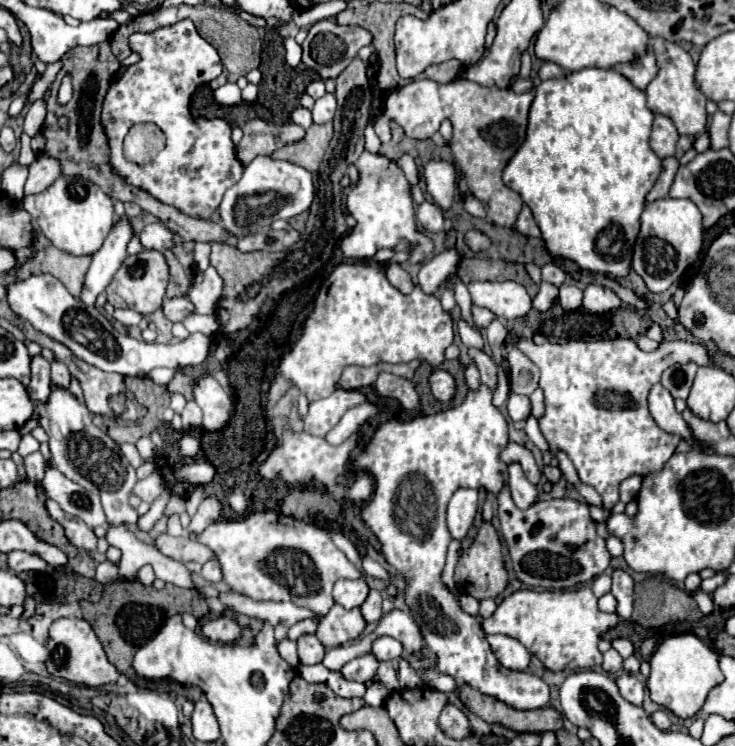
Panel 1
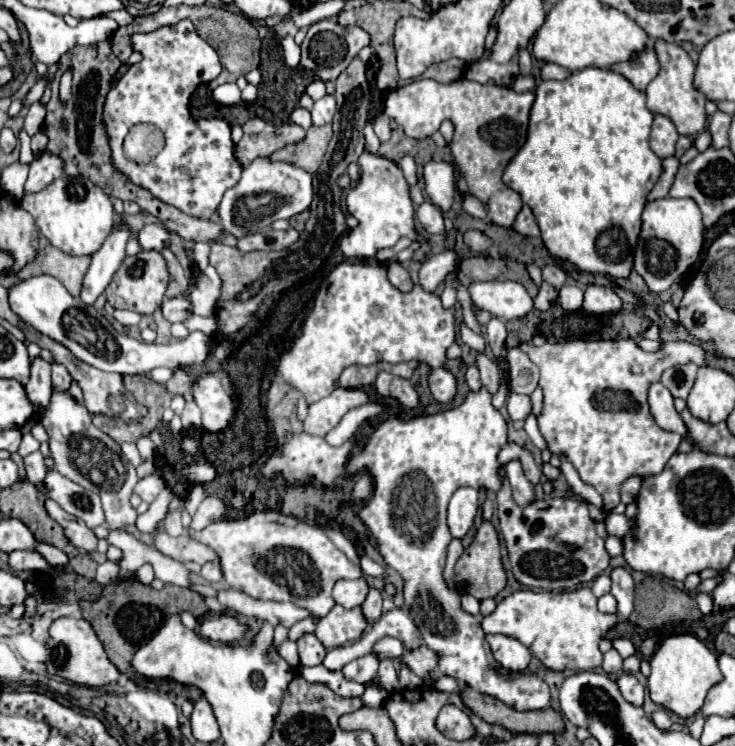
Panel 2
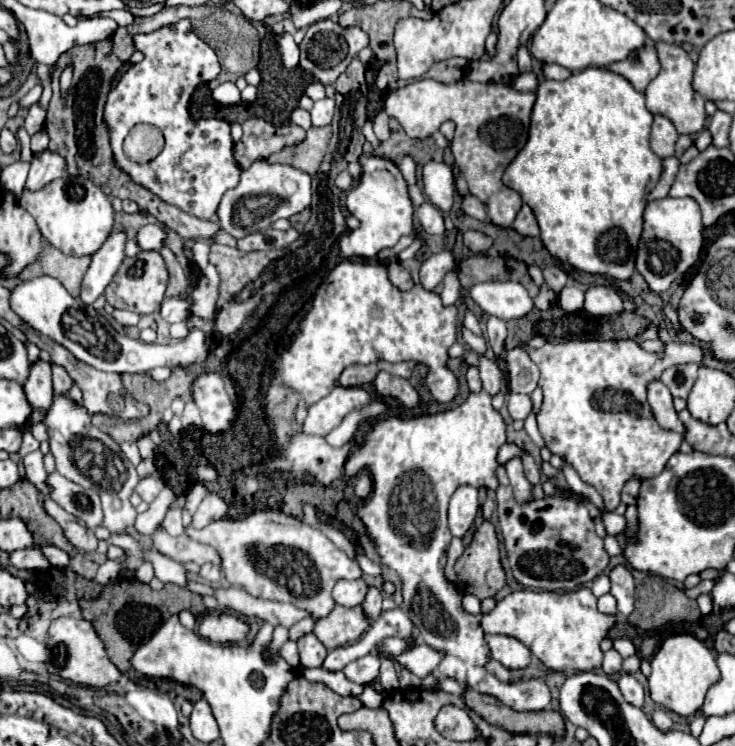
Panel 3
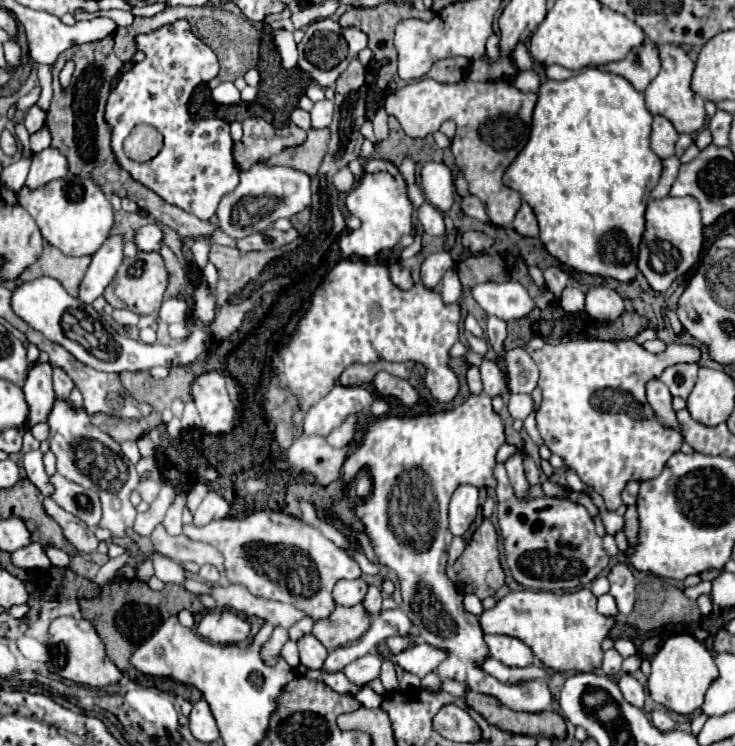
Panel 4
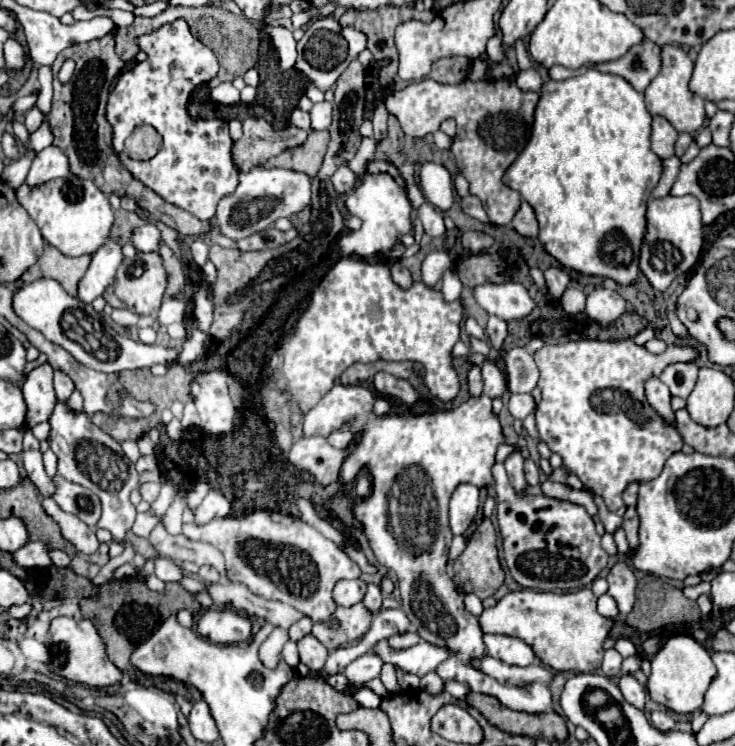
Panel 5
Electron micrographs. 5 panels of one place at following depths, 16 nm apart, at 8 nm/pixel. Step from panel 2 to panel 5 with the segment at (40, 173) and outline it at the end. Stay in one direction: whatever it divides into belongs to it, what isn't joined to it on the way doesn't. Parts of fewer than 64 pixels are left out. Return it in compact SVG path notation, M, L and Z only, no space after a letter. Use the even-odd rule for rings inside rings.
M48 146L32 162L32 168L28 172L28 186L40 186L52 178L64 178L70 174L70 162L68 156L64 154L62 148L58 146Z

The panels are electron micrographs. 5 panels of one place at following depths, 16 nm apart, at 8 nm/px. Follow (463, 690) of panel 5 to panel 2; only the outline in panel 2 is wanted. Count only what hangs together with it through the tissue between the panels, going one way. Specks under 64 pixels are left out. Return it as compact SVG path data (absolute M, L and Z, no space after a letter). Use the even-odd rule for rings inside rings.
M430 672L428 676L434 678L434 688L436 688L436 690L450 692L450 694L460 694L460 692L462 692L462 686L460 686L456 680L448 678L448 676L438 676L438 674L434 674L434 672Z

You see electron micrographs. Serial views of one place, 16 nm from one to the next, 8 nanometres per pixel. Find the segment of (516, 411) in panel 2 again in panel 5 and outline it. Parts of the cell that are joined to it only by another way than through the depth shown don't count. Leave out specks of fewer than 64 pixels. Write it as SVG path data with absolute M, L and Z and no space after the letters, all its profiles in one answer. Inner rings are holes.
M512 394L508 408L514 418L524 420L528 414L532 414L536 410L536 402L534 402L532 394Z

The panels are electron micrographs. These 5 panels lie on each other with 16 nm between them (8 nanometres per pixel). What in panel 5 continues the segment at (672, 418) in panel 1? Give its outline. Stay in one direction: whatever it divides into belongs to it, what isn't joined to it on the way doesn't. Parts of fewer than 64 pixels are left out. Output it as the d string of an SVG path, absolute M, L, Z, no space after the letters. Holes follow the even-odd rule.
M652 376L652 378L646 380L644 388L646 388L646 398L648 398L648 402L656 408L656 412L658 412L664 420L668 420L670 424L676 424L676 422L672 420L674 412L672 412L672 408L670 408L670 392L668 392L668 386L662 384L662 382L658 380L658 376Z

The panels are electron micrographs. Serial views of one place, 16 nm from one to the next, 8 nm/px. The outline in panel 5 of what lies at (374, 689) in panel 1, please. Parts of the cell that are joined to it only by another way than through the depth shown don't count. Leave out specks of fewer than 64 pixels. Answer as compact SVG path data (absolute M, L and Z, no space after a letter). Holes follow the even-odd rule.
M360 688L358 692L352 694L352 698L362 706L362 708L378 708L380 706L380 696L376 696L370 688Z

